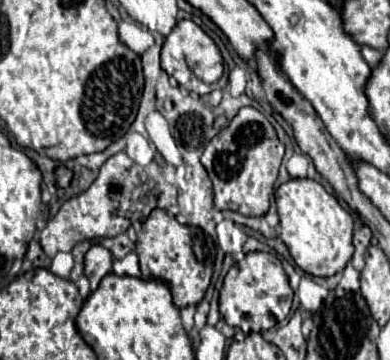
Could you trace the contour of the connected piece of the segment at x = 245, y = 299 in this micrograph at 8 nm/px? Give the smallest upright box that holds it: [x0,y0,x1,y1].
[220,251,294,334]

